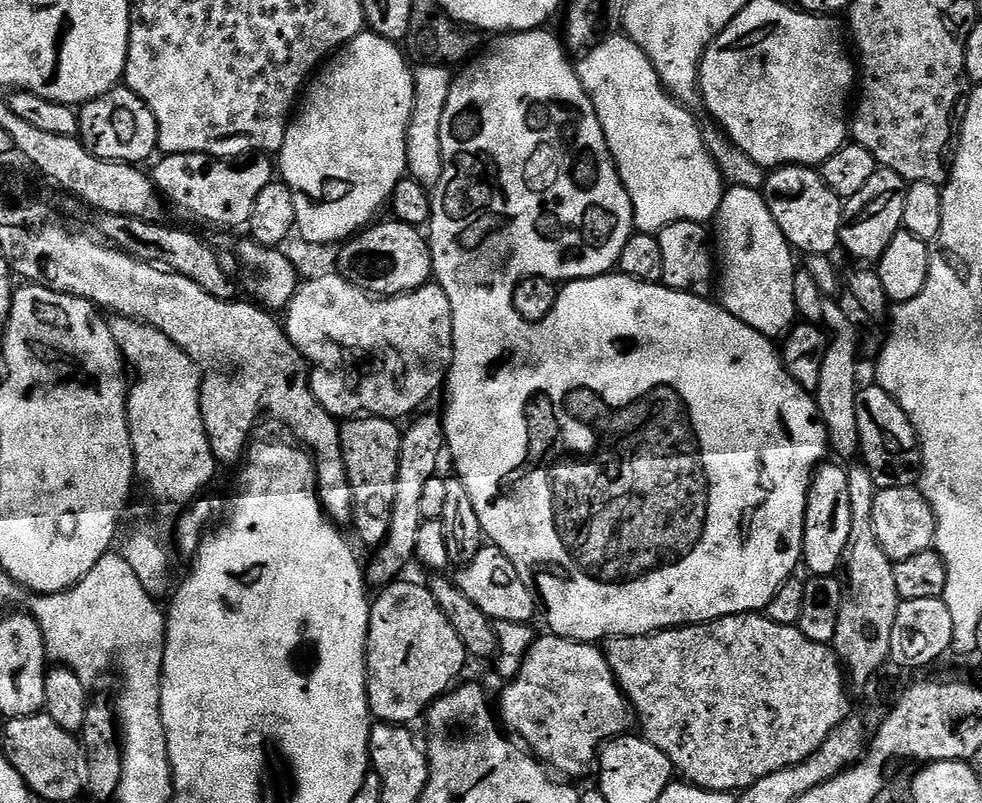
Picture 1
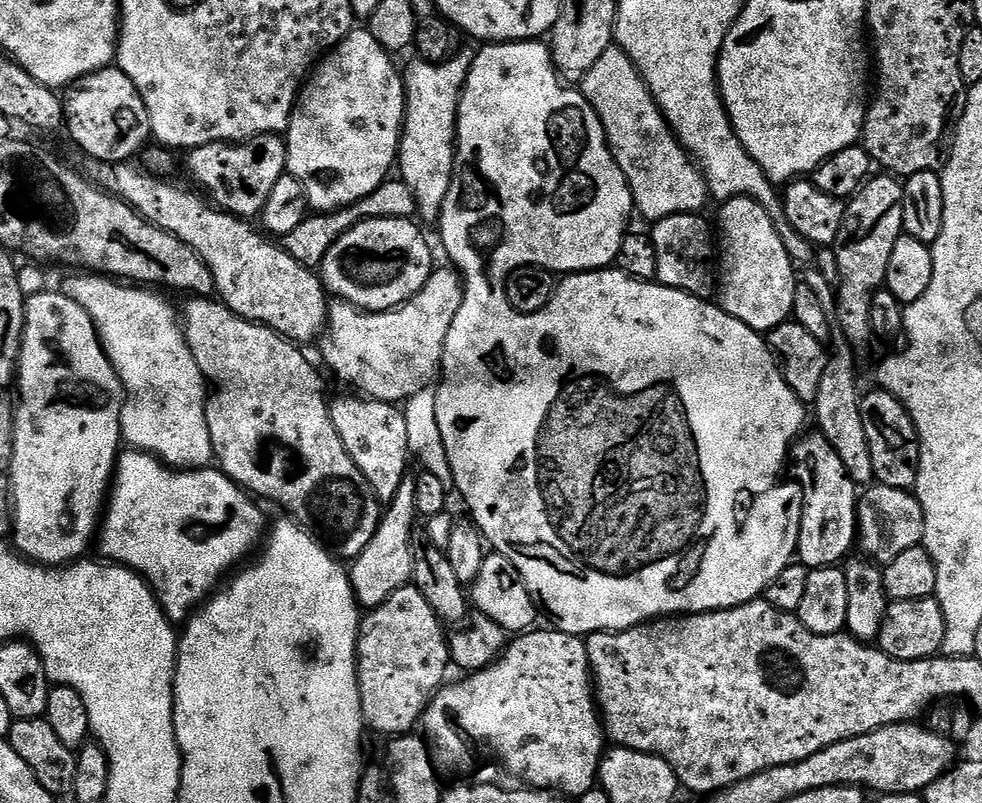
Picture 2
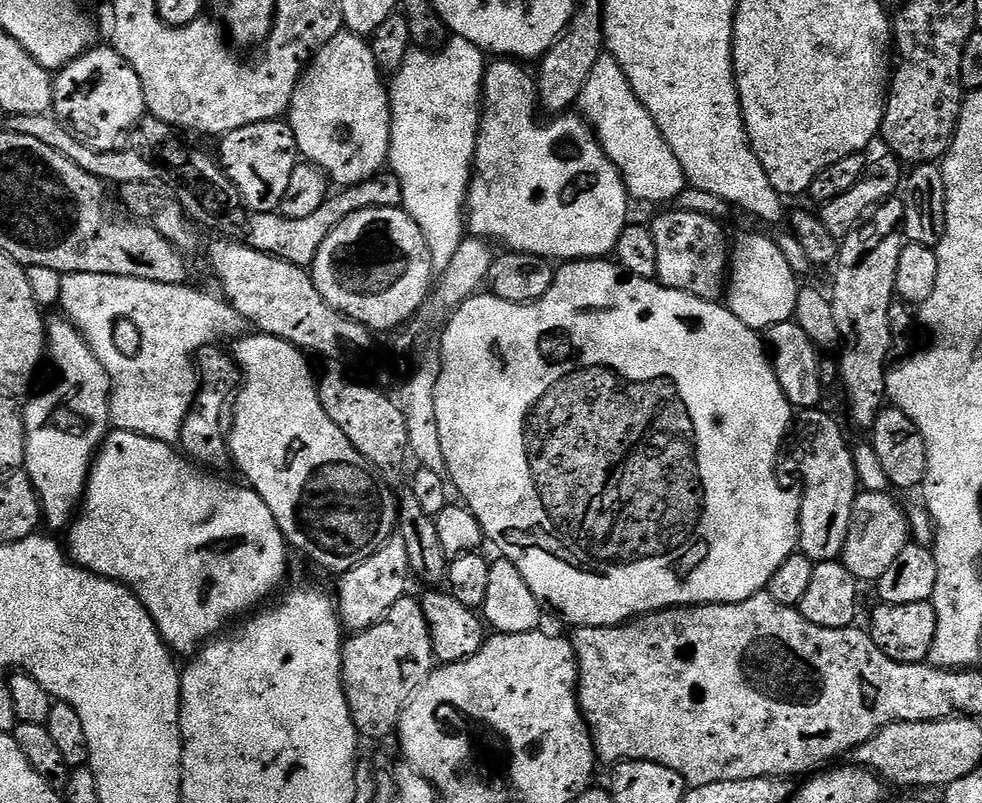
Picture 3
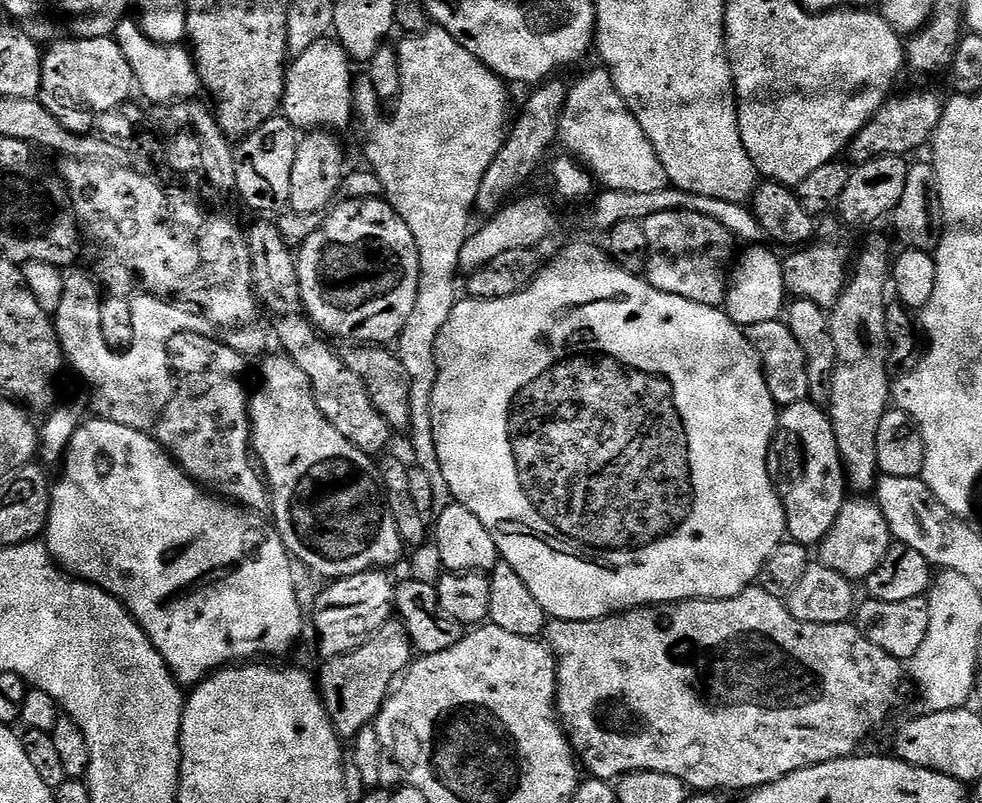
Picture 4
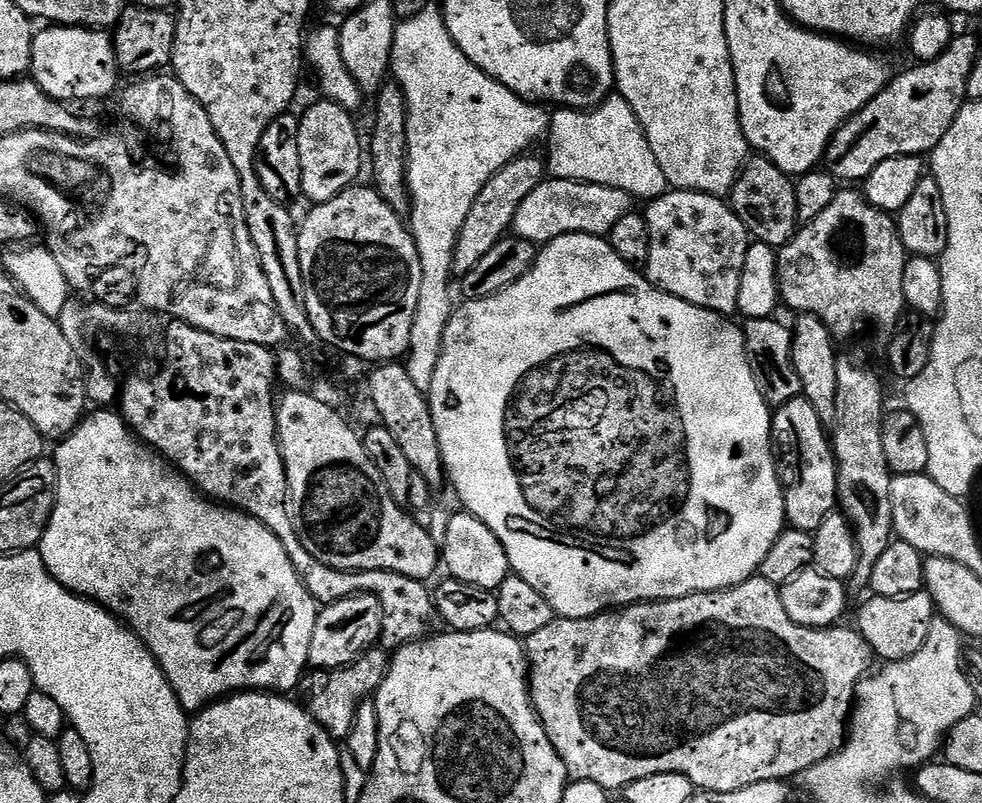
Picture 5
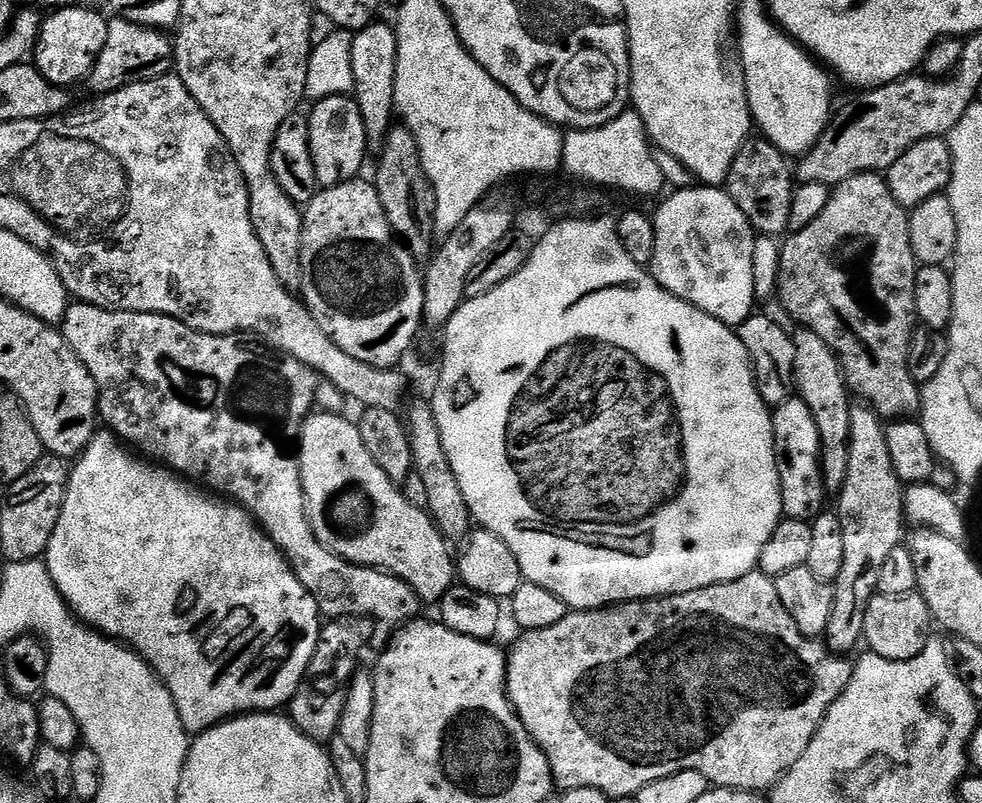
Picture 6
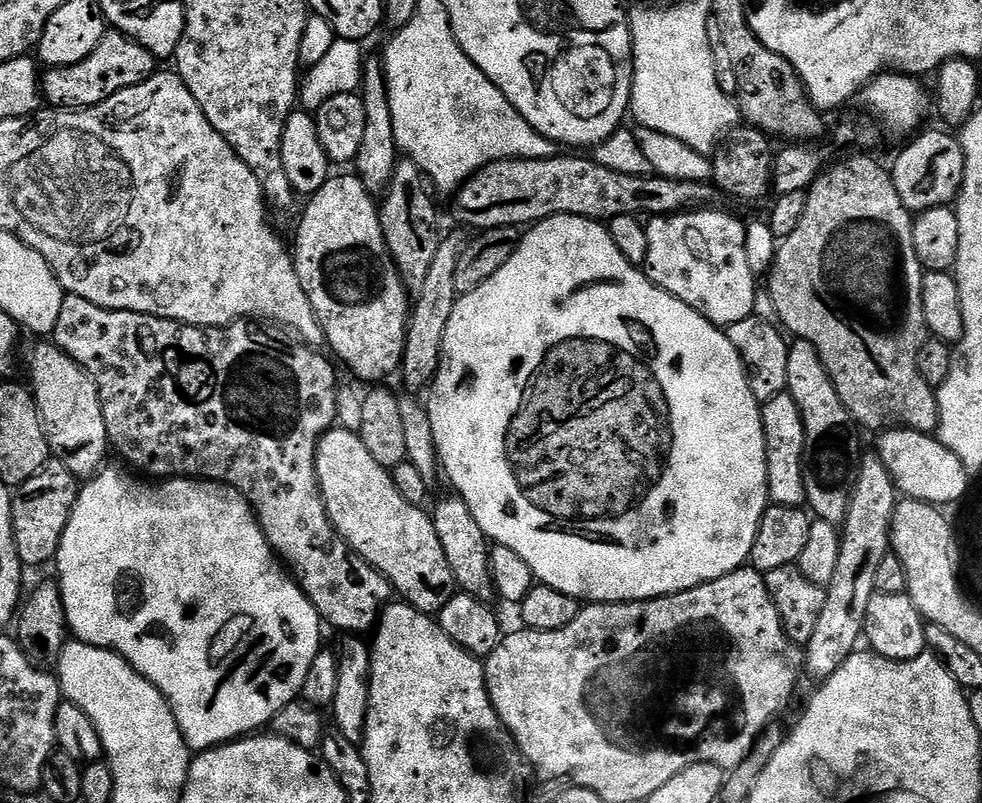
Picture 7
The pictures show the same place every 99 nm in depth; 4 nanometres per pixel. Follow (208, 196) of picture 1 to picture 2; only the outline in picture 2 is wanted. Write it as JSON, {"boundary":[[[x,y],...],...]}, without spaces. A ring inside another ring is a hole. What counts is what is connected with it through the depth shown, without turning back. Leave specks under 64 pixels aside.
{"boundary":[[[256,136],[235,144],[207,144],[191,149],[187,156],[193,182],[201,184],[223,211],[241,218],[259,217],[278,178],[288,171],[288,146],[280,136]]]}

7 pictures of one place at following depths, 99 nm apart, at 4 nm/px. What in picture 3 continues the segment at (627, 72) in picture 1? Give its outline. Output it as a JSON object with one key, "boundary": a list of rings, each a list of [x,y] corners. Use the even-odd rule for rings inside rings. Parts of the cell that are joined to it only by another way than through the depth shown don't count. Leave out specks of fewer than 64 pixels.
{"boundary":[[[602,54],[598,58],[598,62],[594,62],[594,70],[590,70],[590,78],[586,78],[586,86],[578,101],[578,112],[596,133],[597,140],[604,147],[604,152],[610,158],[610,162],[620,172],[629,197],[633,201],[641,200],[644,204],[664,204],[667,200],[675,201],[684,193],[686,187],[684,171],[682,166],[678,166],[678,158],[674,158],[674,150],[670,150],[670,146],[666,146],[666,138],[662,138],[662,134],[658,130],[654,118],[650,118],[646,106],[642,102],[638,102],[622,66],[618,66],[618,62],[613,56]]]}

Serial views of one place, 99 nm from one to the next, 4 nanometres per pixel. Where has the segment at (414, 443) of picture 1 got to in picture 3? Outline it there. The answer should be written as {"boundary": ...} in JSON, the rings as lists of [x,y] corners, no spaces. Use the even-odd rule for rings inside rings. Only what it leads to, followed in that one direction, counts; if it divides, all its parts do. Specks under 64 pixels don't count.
{"boundary":[[[393,535],[387,544],[383,544],[358,566],[348,572],[339,573],[337,580],[340,581],[336,584],[336,592],[334,591],[336,614],[349,633],[361,632],[384,619],[390,606],[394,606],[394,602],[398,602],[409,591],[410,569],[406,546],[400,535]]]}

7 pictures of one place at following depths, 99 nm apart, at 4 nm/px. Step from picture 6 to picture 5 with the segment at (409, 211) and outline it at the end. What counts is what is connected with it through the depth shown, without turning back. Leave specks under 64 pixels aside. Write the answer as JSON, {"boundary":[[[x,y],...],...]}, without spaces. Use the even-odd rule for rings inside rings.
{"boundary":[[[385,82],[375,93],[376,117],[372,120],[372,148],[370,144],[371,183],[376,193],[395,212],[407,213],[412,207],[412,197],[408,190],[408,103],[402,86],[395,82]]]}

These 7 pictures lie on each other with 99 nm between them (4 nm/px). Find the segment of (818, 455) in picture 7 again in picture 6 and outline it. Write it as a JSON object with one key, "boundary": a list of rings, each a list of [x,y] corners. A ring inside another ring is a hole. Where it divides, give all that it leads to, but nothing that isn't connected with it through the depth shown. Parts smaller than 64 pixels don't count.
{"boundary":[[[797,327],[791,333],[794,350],[795,395],[806,406],[810,406],[810,414],[814,414],[816,438],[820,446],[820,469],[824,472],[824,486],[828,490],[838,490],[846,476],[848,465],[848,439],[850,438],[850,414],[852,404],[848,385],[844,383],[844,371],[840,368],[832,348],[814,334],[814,330]]]}

